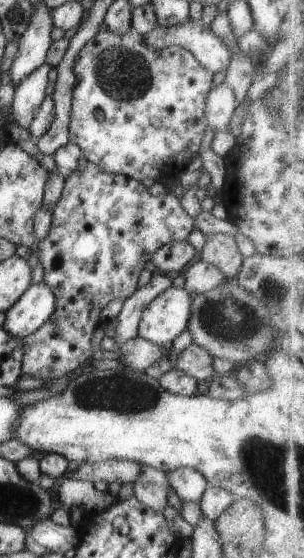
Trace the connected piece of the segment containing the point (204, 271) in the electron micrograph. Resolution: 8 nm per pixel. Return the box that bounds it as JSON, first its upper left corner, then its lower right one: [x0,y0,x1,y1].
[181,257,226,294]

